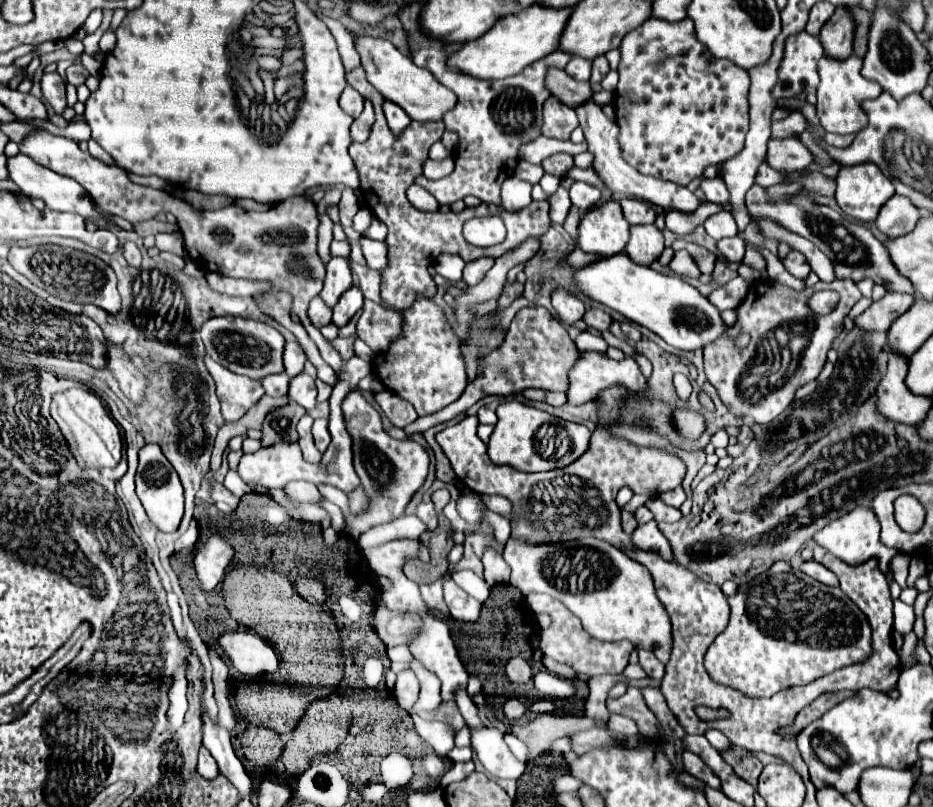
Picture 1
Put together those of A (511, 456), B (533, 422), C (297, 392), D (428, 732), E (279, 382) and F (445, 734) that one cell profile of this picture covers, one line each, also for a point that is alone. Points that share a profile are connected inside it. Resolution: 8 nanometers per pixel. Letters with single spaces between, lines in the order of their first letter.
A B
C
D F
E

